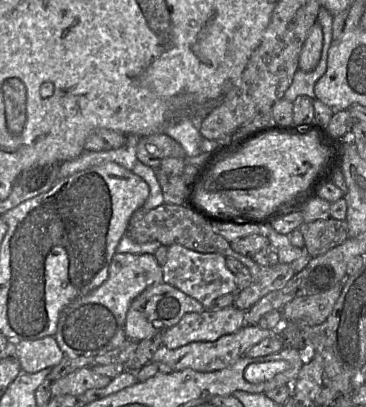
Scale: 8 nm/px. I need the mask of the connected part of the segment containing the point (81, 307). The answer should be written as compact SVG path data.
M115 253L108 278L90 293L75 299L60 313L54 338L66 357L97 356L125 340L125 321L132 301L151 286L163 282L162 266L151 254Z

